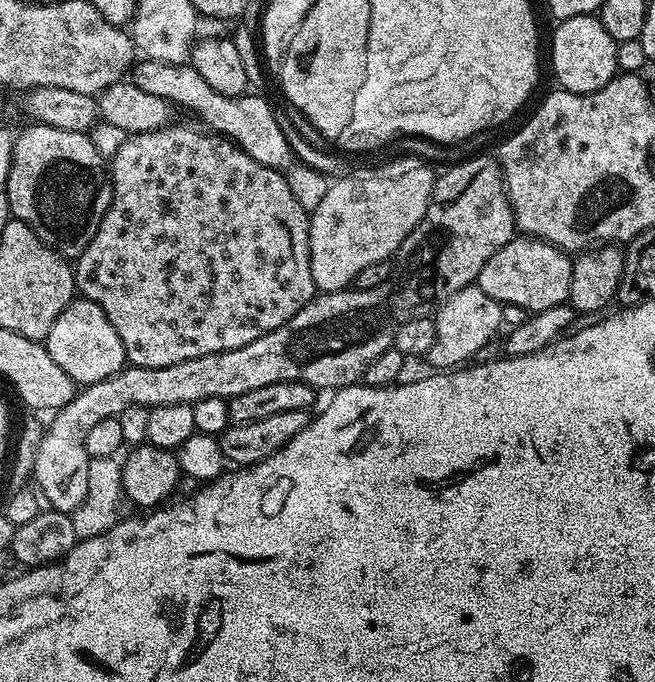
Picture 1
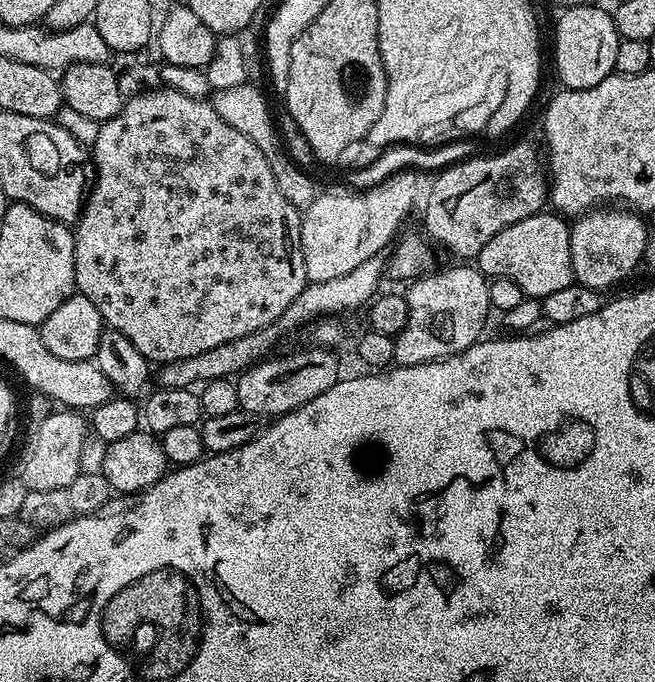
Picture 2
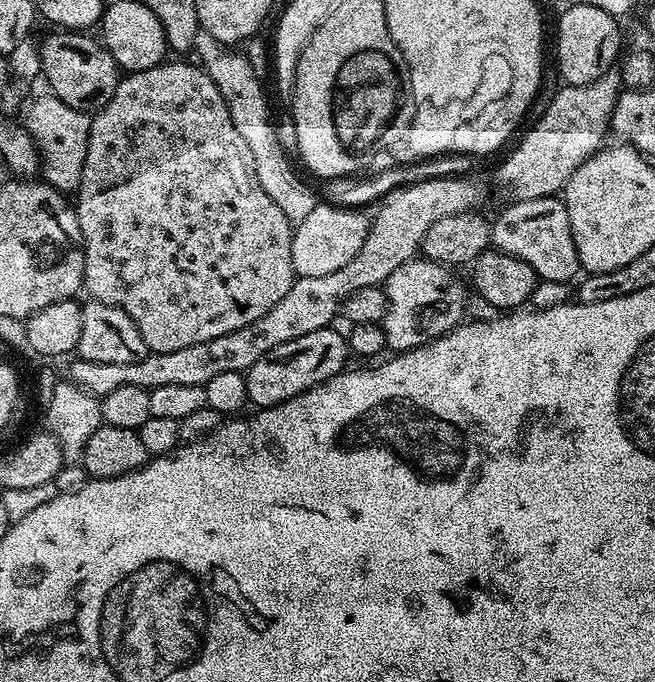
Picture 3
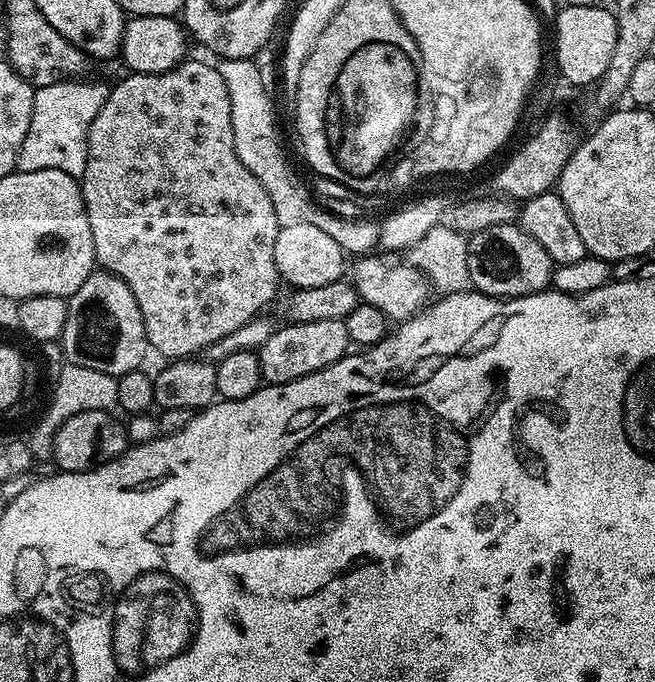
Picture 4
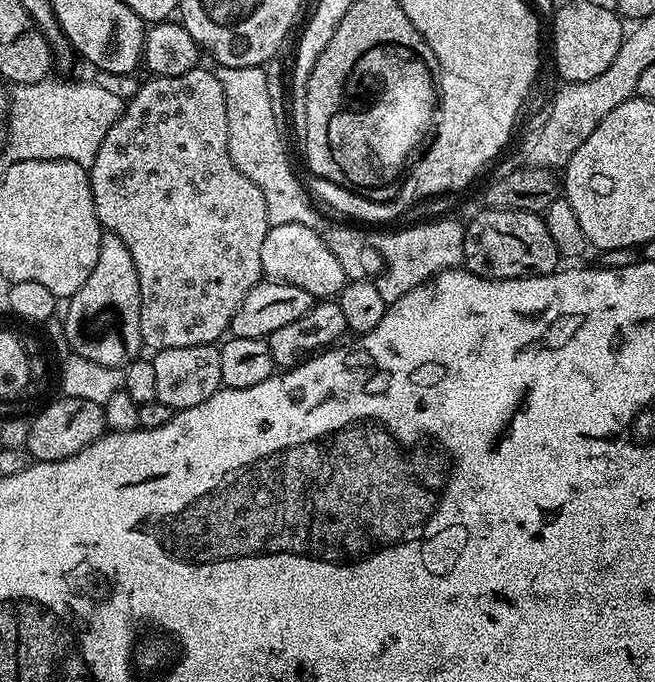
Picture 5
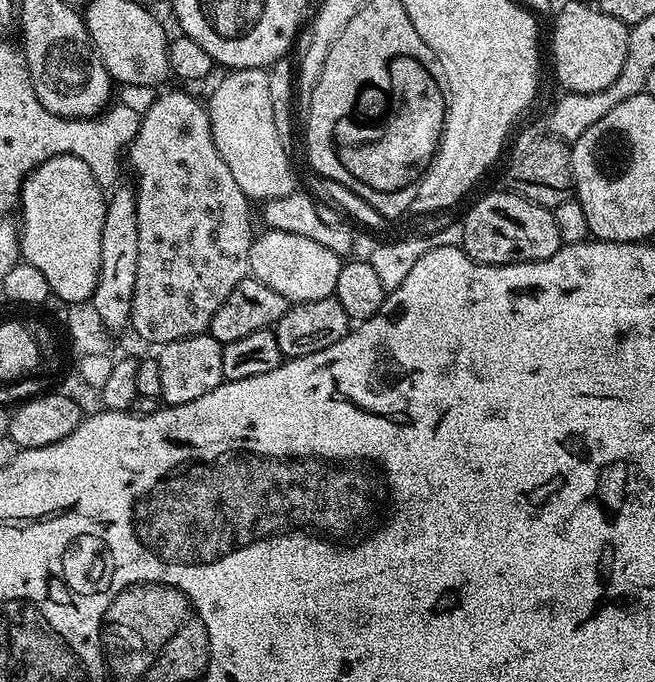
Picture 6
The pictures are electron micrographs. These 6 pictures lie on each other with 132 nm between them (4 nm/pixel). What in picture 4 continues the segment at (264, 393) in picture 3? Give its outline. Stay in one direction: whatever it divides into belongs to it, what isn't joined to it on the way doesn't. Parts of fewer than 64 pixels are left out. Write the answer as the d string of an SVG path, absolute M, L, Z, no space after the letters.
M343 320L297 324L288 322L285 325L285 328L277 327L273 330L270 338L266 338L266 342L262 342L262 346L258 349L264 384L294 382L349 355L350 345Z

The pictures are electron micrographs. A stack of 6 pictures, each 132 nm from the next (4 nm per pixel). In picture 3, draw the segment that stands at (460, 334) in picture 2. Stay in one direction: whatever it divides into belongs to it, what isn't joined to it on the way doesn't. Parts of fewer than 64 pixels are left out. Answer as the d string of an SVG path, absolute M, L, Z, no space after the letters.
M413 258L402 262L390 278L383 282L383 290L388 299L388 309L382 321L382 327L386 334L388 348L393 353L408 352L411 348L420 348L432 340L437 340L448 332L454 331L465 319L466 289L460 285L460 280L455 276L451 267L435 264L432 260Z

